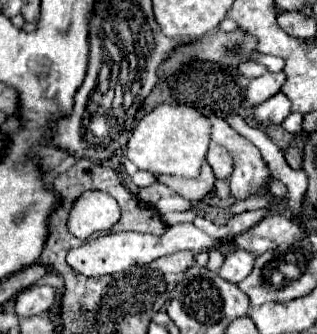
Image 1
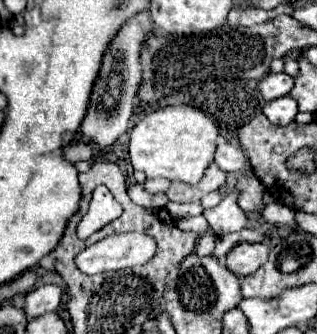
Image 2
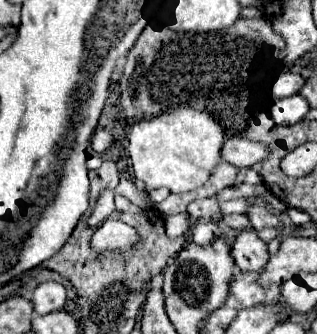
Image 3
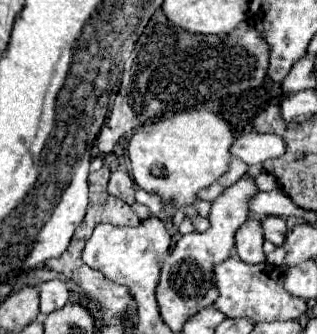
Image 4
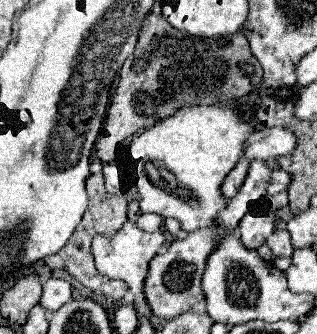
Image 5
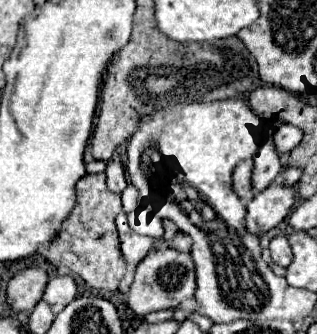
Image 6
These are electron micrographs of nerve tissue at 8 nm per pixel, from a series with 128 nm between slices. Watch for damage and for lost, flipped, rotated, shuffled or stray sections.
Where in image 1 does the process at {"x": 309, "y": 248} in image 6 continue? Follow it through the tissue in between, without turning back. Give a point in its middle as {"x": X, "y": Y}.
{"x": 273, "y": 319}

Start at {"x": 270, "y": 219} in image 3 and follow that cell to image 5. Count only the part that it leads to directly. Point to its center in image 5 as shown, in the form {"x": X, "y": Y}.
{"x": 280, "y": 243}

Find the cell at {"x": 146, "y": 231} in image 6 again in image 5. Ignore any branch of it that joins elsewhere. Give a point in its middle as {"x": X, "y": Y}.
{"x": 149, "y": 222}

